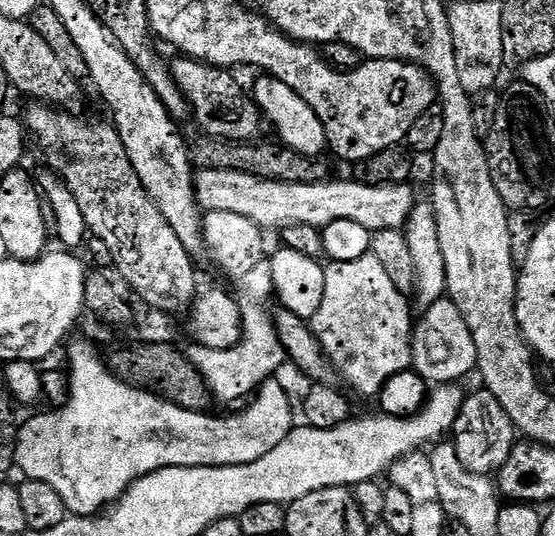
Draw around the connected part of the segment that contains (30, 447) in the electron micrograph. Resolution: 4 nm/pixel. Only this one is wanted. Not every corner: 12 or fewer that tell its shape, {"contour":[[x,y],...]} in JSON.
{"contour":[[67,344],[70,390],[16,437],[21,476],[99,515],[167,467],[233,467],[294,430],[265,385],[215,419]]}

